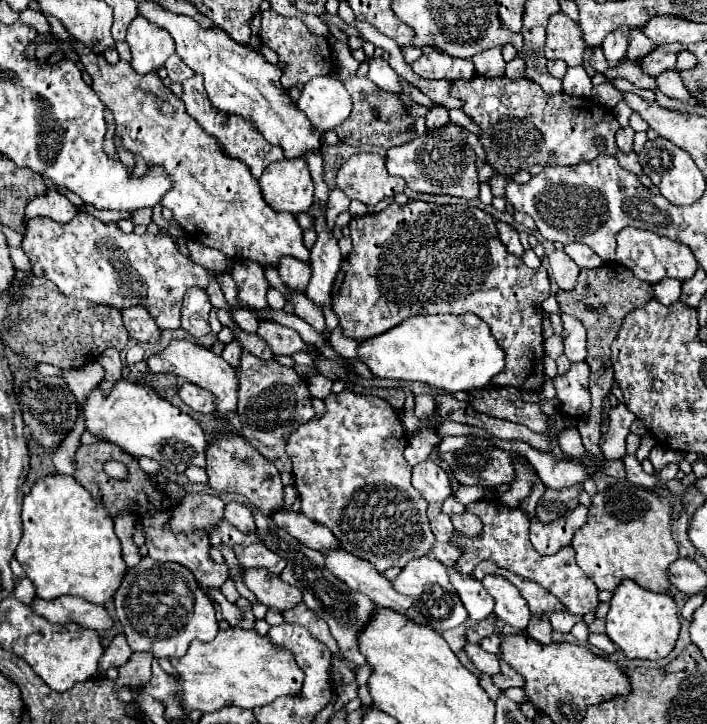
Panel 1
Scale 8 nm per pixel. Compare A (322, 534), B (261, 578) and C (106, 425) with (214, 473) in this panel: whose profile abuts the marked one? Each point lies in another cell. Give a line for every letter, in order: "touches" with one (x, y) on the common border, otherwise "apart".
A: touches (276, 510)
B: apart
C: touches (205, 454)

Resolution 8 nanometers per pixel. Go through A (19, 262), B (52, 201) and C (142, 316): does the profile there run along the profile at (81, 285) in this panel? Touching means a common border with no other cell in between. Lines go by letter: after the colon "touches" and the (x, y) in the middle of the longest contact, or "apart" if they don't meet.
A: touches (28, 257)
B: touches (52, 218)
C: touches (146, 311)

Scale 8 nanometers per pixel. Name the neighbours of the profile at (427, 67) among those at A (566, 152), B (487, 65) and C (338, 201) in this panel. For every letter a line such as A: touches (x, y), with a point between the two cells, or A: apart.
A: touches (463, 80)
B: touches (473, 66)
C: apart

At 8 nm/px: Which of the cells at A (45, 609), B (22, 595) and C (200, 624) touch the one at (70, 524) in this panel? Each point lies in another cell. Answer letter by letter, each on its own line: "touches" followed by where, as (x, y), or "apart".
A: touches (71, 595)
B: touches (32, 584)
C: touches (119, 585)

